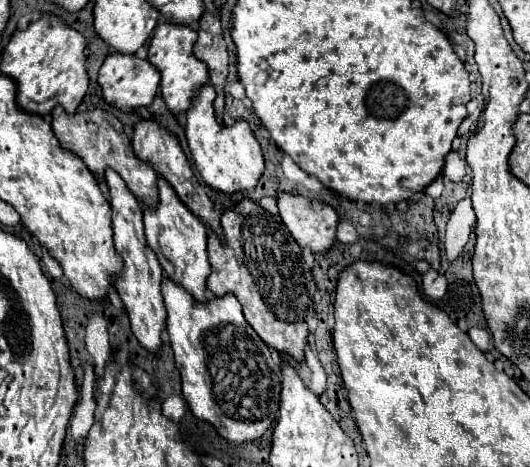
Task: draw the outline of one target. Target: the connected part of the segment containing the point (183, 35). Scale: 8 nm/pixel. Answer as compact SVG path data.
M164 21L156 27L150 47L148 47L148 61L160 73L160 95L172 115L186 113L190 109L192 99L196 97L198 89L208 83L206 65L200 59L196 59L192 53L194 41L196 41L196 31L192 27L182 27L182 25Z

